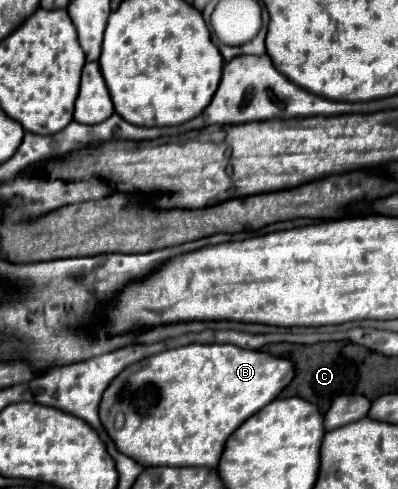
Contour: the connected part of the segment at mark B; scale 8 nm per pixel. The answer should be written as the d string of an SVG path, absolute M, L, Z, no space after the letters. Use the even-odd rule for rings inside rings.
M187 344L187 346L179 346L179 348L173 348L173 350L165 350L165 352L159 352L151 358L145 358L137 364L131 364L129 368L125 368L105 390L103 394L103 400L101 400L101 406L99 406L99 416L101 416L101 422L107 430L107 434L113 438L113 442L117 444L117 448L127 454L129 458L133 458L135 462L143 464L143 466L209 466L209 468L215 468L221 460L221 452L225 450L225 442L227 438L231 436L231 432L235 432L249 416L253 416L255 412L259 412L265 404L269 404L271 400L275 400L279 396L279 392L295 378L295 366L291 360L287 358L277 358L277 356L271 356L267 352L259 352L259 350L245 350L245 348L239 348L239 346L233 346L233 344ZM119 414L125 416L125 422L123 422L123 428L119 430L117 426L117 418Z

